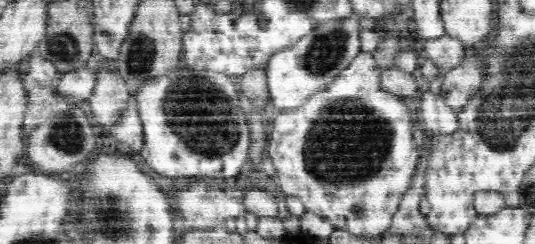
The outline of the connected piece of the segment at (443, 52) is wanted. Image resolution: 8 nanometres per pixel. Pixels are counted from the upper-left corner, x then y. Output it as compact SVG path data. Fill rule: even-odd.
M445 35L434 41L418 42L428 59L431 59L439 68L451 70L461 64L468 55L467 48L459 39Z

